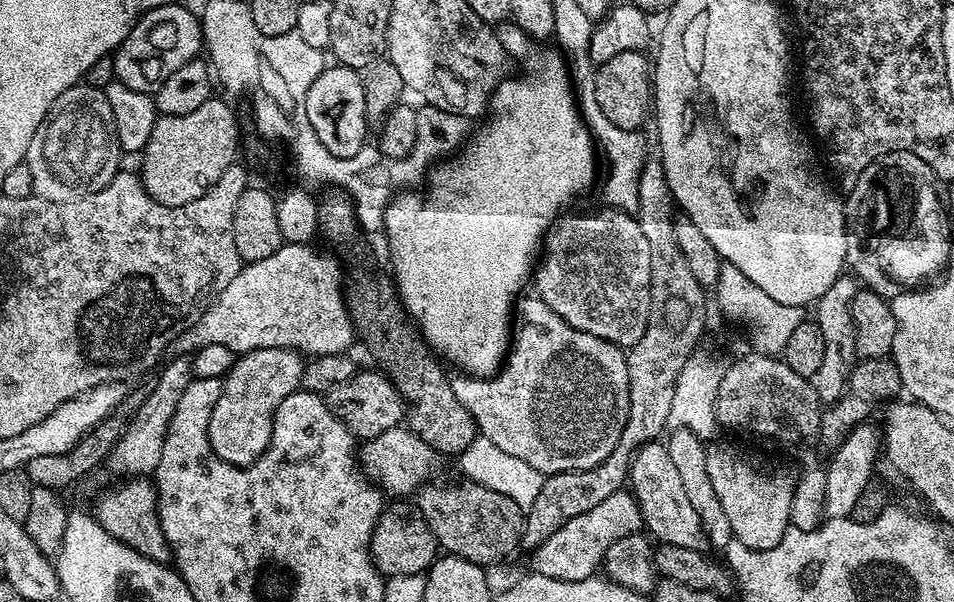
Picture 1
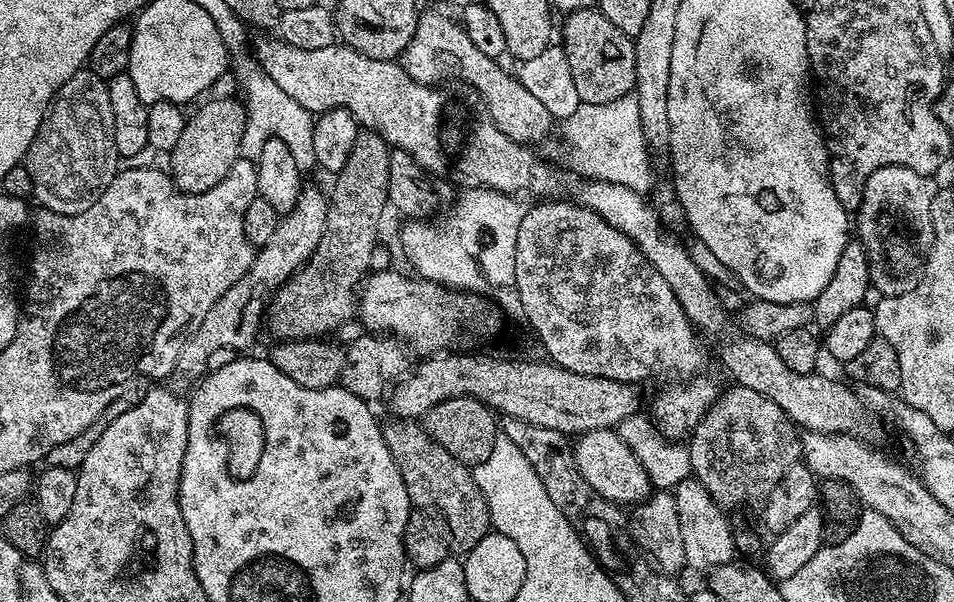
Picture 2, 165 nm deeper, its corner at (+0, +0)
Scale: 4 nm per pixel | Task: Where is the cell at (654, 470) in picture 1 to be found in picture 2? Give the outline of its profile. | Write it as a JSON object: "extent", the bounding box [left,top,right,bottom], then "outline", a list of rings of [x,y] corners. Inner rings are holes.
{"extent":[574,428,653,506],"outline":[[[599,428],[583,433],[577,440],[574,444],[577,470],[602,498],[619,506],[635,506],[649,499],[653,482],[634,450],[619,437],[616,430]]]}

